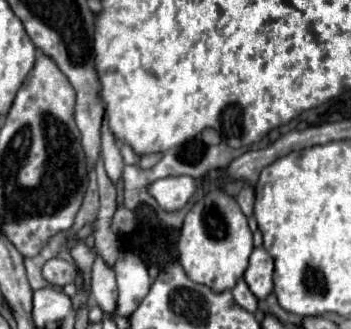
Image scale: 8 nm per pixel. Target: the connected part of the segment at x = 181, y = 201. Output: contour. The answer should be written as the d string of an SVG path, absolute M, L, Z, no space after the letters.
M167 177L167 179L155 181L149 191L163 209L177 211L185 207L195 187L197 187L197 181L191 177Z

